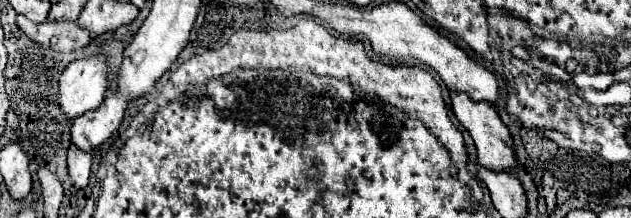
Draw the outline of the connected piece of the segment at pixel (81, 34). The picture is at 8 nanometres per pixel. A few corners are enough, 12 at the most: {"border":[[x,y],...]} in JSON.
{"border":[[77,22],[29,24],[19,30],[55,52],[83,50],[91,40]]}

